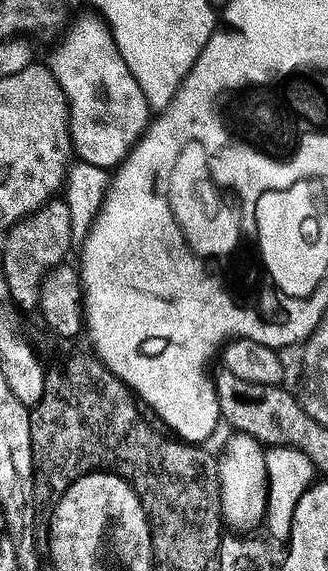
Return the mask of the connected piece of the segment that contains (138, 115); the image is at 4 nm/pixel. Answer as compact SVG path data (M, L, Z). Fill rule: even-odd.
M90 16L94 17L82 17L65 30L66 38L55 47L54 54L48 60L48 68L60 83L70 105L70 136L74 138L77 160L92 167L114 171L146 136L146 130L152 124L152 110L144 91L140 91L140 83L136 83L132 71L128 71L128 63L124 63L110 26L101 16Z

